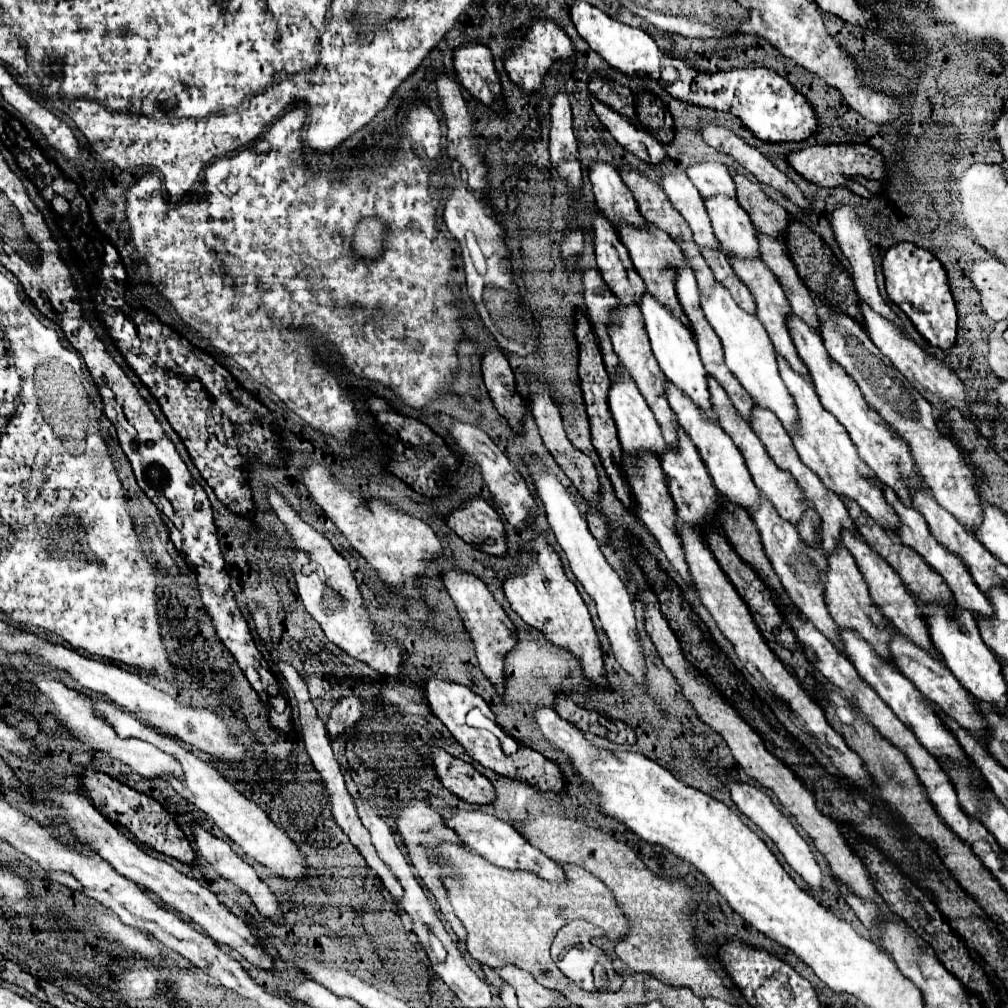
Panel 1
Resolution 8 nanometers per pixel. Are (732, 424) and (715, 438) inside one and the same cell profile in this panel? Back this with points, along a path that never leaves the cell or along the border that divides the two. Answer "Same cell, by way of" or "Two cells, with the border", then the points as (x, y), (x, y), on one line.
Two cells, with the border (717, 420), (720, 427), (732, 438), (736, 447), (744, 456), (748, 471), (752, 475), (752, 479), (759, 492)

